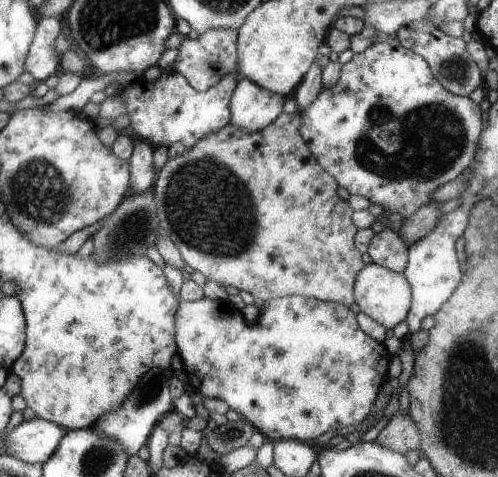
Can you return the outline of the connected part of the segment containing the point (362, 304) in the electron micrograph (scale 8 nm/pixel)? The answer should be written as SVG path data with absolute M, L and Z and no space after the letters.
M368 262L365 269L358 274L356 283L356 304L378 324L388 330L393 330L397 324L404 321L412 309L412 288L404 274Z

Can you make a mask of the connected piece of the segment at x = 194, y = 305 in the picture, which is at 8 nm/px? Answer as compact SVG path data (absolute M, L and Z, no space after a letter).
M285 295L284 297L268 299L260 309L260 315L254 323L248 323L241 310L237 309L228 300L210 300L205 296L198 301L183 301L181 309L177 313L177 344L178 355L183 360L183 371L188 377L188 383L196 393L203 397L216 398L222 400L230 409L233 409L240 415L241 419L245 419L254 426L268 441L273 443L283 439L293 439L304 443L310 440L316 440L318 436L322 436L328 430L338 430L342 426L354 427L360 422L365 422L370 417L370 410L376 403L376 396L380 394L382 382L386 380L386 368L389 367L390 354L388 350L372 340L368 334L364 334L358 324L356 324L356 314L346 308L346 306L338 305L325 301L318 301L314 298L307 298L301 295Z

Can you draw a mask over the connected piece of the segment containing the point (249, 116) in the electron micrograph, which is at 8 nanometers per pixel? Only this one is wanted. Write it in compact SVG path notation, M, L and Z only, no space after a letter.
M241 78L233 93L229 125L250 132L265 130L281 117L284 105L284 96L265 90L248 78Z

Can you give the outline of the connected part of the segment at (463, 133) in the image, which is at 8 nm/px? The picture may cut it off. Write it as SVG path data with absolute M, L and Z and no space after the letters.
M379 32L377 42L364 52L354 54L348 64L342 65L338 81L331 87L324 88L310 107L301 112L300 132L320 166L328 171L350 195L359 195L370 200L370 203L380 204L384 210L388 208L392 213L400 213L405 219L412 217L423 205L429 205L430 196L437 188L456 179L472 166L481 136L482 116L480 114L482 112L480 112L480 105L474 104L469 97L460 97L446 90L433 76L428 62L413 51L402 47L399 42L400 40L395 35Z

